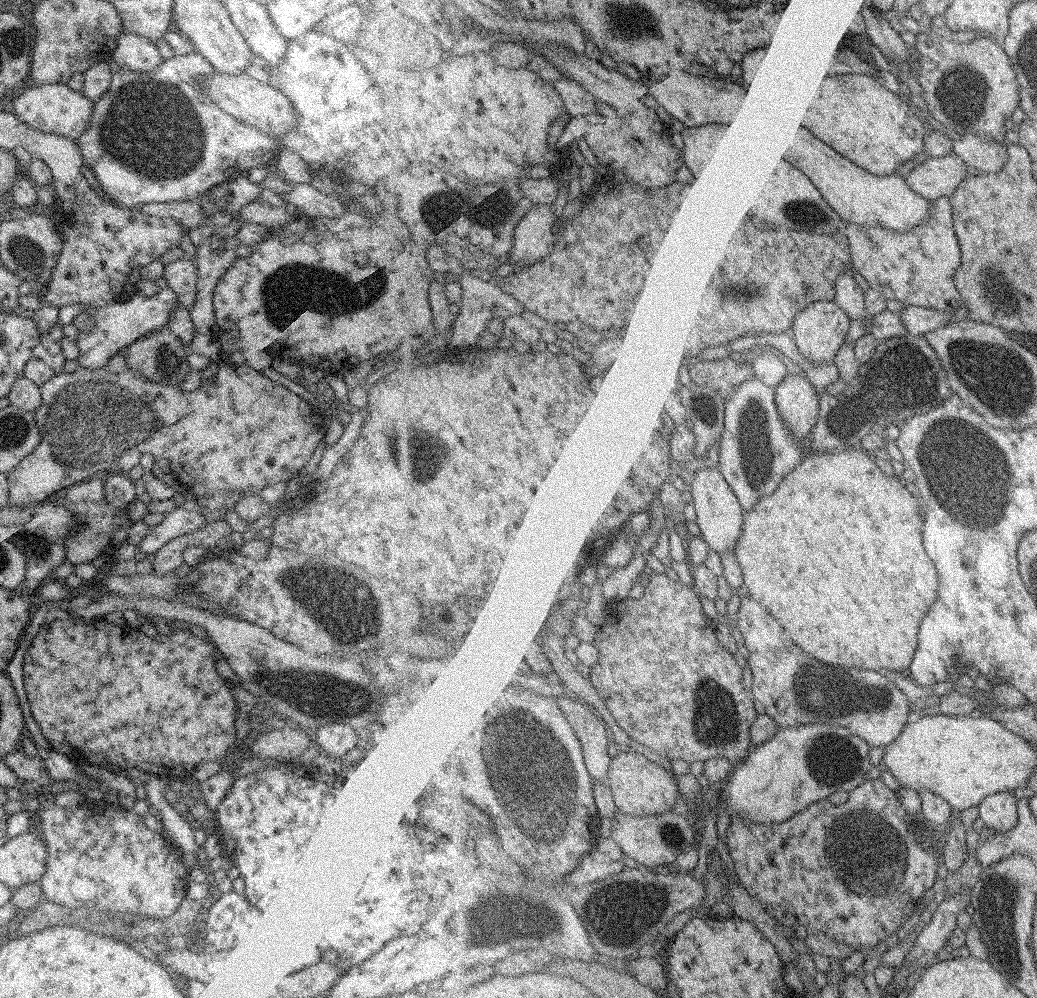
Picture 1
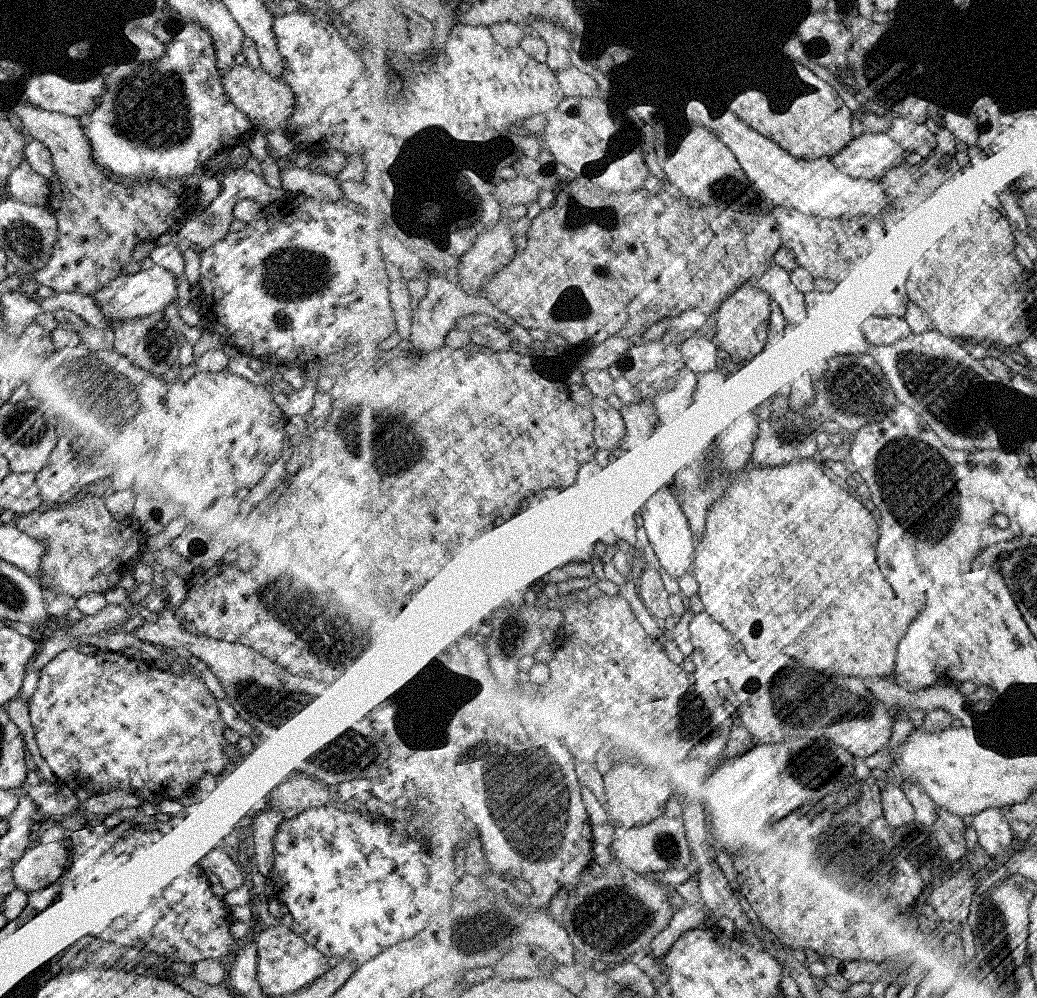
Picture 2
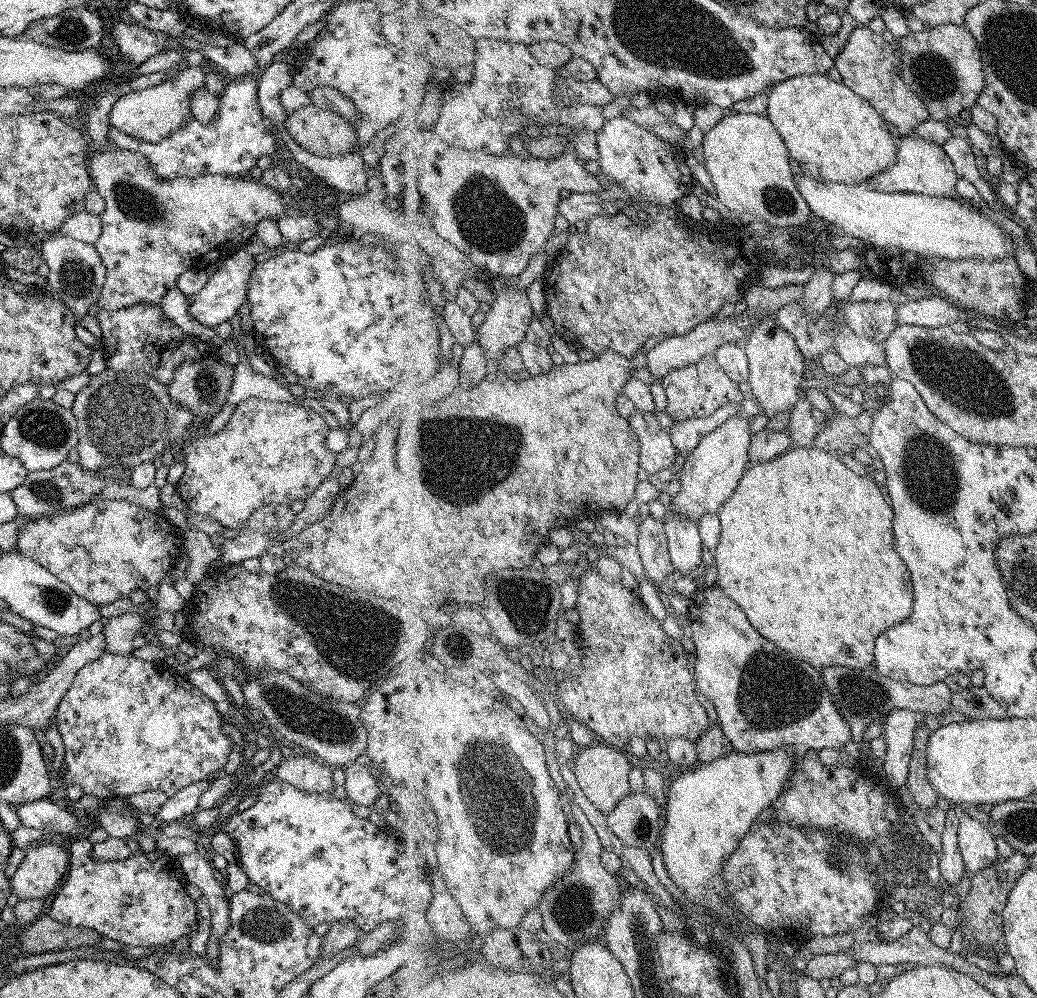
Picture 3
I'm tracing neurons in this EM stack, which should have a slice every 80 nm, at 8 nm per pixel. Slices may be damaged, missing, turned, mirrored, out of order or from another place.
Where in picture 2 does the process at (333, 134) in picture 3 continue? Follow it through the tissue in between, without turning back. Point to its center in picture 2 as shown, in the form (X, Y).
(266, 100)

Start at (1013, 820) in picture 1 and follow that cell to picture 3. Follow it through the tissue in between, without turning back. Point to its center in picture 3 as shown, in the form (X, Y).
(979, 846)

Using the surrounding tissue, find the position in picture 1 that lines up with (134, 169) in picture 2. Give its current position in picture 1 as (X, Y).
(140, 191)

